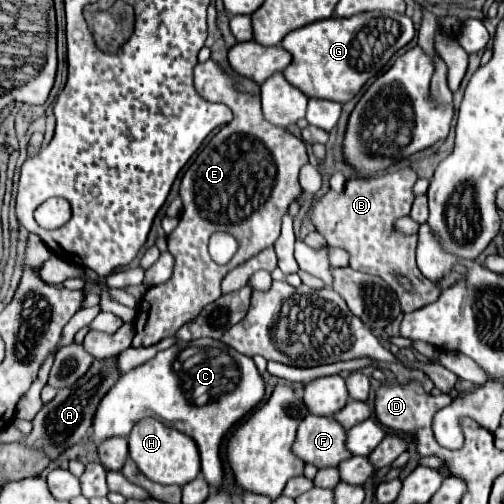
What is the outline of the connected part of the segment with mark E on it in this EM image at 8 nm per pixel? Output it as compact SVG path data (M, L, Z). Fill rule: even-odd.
M208 59L206 63L198 63L194 67L194 89L206 101L228 105L234 113L234 119L224 129L220 129L220 133L212 137L212 141L196 155L194 163L188 167L188 171L182 177L180 199L184 209L182 209L178 227L168 235L168 251L174 257L174 273L166 283L150 287L144 293L134 319L136 335L134 335L132 347L150 347L162 341L164 337L176 335L176 331L184 323L192 321L208 303L214 303L222 295L220 283L228 271L246 263L248 259L258 255L262 249L276 243L276 239L280 237L282 215L286 213L292 201L300 199L300 193L302 193L302 187L298 183L298 171L304 163L308 163L306 145L302 139L294 137L290 131L276 127L262 117L260 97L236 91L232 87L232 81L220 71L220 67L212 59ZM218 231L230 233L238 241L238 251L226 265L214 263L208 253L208 237Z

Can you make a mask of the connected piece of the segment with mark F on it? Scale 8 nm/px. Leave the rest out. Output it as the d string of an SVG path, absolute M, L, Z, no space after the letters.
M306 415L292 443L292 453L318 469L336 467L340 461L352 457L344 447L344 439L346 429L336 419Z

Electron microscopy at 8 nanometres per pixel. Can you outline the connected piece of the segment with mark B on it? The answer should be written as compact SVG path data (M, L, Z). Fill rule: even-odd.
M410 167L398 169L394 173L384 173L384 175L374 175L374 177L350 177L346 179L344 191L328 191L324 193L312 207L310 219L316 231L326 239L330 247L340 247L346 249L350 255L350 267L362 273L378 275L388 283L388 286L400 301L400 307L404 313L416 311L428 303L434 303L440 297L438 281L426 279L420 269L416 267L416 235L406 235L394 227L396 219L404 217L410 213L414 195L412 187L416 183L416 171ZM394 273L406 275L414 289L406 291L402 289Z

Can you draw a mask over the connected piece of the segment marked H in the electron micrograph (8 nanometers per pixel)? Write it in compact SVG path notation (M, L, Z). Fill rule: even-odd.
M152 417L136 423L132 433L128 435L128 451L138 469L150 481L160 485L186 485L200 473L200 455L196 443L188 435L166 427Z

